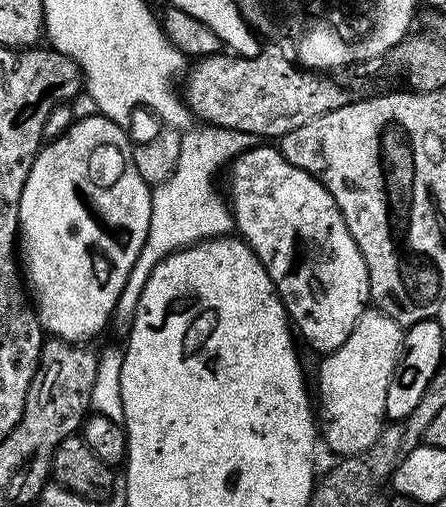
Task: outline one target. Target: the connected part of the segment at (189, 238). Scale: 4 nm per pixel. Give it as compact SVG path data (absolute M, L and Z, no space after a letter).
M200 125L197 131L192 130L187 130L180 136L178 165L174 165L174 173L166 177L166 181L152 187L150 229L146 233L146 245L142 245L142 253L138 253L138 261L134 263L126 285L114 305L110 320L111 330L127 333L134 325L142 289L146 287L150 273L161 261L184 247L193 247L206 239L227 236L233 230L234 220L229 204L220 200L212 178L219 173L220 167L227 168L236 156L248 150L250 136L241 131L232 131L229 127L211 125Z

